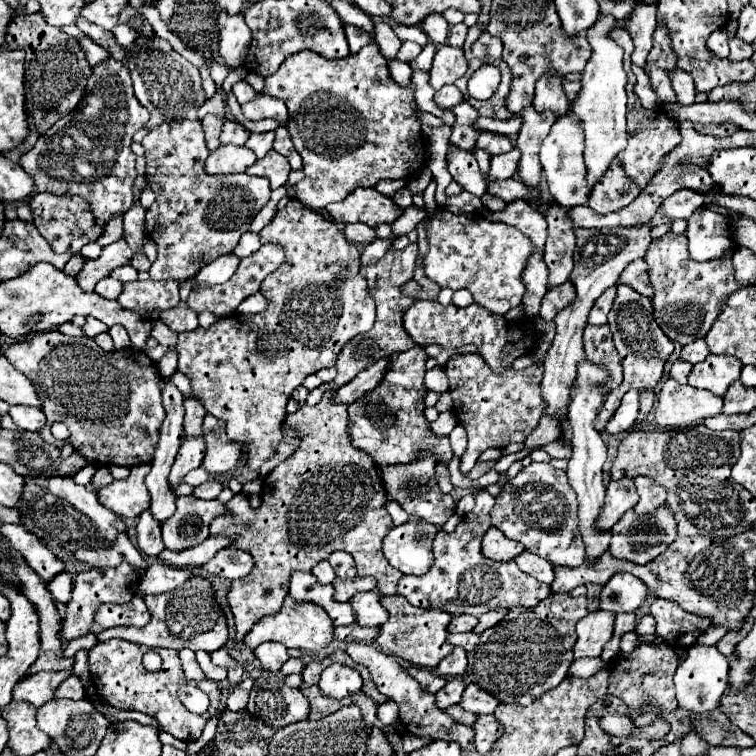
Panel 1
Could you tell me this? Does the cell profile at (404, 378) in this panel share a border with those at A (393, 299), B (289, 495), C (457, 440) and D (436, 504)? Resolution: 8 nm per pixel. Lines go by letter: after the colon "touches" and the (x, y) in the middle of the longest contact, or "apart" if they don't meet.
A: touches (402, 351)
B: touches (356, 445)
C: touches (450, 445)
D: touches (413, 458)

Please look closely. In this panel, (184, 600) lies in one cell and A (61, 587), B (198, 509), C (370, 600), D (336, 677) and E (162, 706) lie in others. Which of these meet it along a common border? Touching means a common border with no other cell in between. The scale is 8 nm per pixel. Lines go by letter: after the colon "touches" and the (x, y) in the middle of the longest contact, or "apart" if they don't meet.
A: apart
B: apart
C: apart
D: apart
E: touches (126, 640)

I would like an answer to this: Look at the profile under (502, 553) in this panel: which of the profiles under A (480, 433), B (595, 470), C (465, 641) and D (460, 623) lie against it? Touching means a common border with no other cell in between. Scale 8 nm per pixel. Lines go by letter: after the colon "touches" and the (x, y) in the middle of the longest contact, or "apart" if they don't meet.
A: apart
B: apart
C: apart
D: apart

